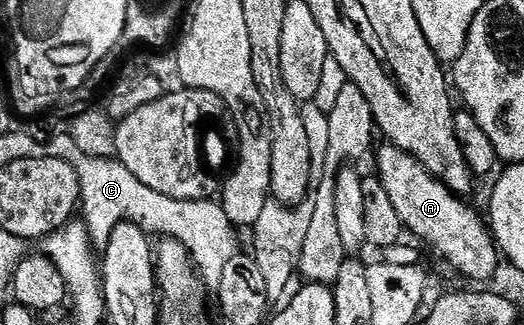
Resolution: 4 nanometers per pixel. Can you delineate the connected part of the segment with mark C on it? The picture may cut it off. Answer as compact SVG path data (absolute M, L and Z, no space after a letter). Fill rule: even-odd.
M81 152L76 156L72 161L80 177L82 220L87 224L90 238L97 249L104 250L108 247L117 226L133 224L153 237L172 236L180 240L182 246L190 250L205 285L219 285L222 270L226 270L226 262L230 262L230 258L238 255L236 248L238 228L226 216L220 202L212 198L207 200L166 198L166 194L158 194L158 190L150 190L150 186L138 182L138 178L134 178L134 174L130 174L130 170L126 170L126 166L115 158L93 159Z

